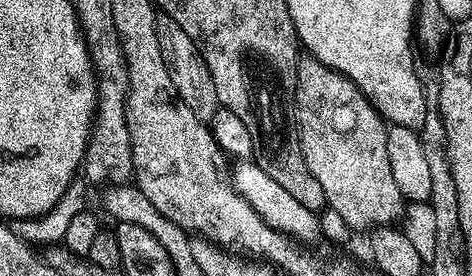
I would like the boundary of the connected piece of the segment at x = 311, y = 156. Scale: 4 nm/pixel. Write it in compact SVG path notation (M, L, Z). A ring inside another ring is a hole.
M301 55L297 59L297 82L293 88L293 112L297 123L297 134L301 140L303 159L319 179L328 208L334 209L345 224L353 231L365 229L372 231L378 227L389 227L402 216L403 198L395 179L391 176L391 167L387 163L387 122L377 109L339 71L327 67L311 55Z

